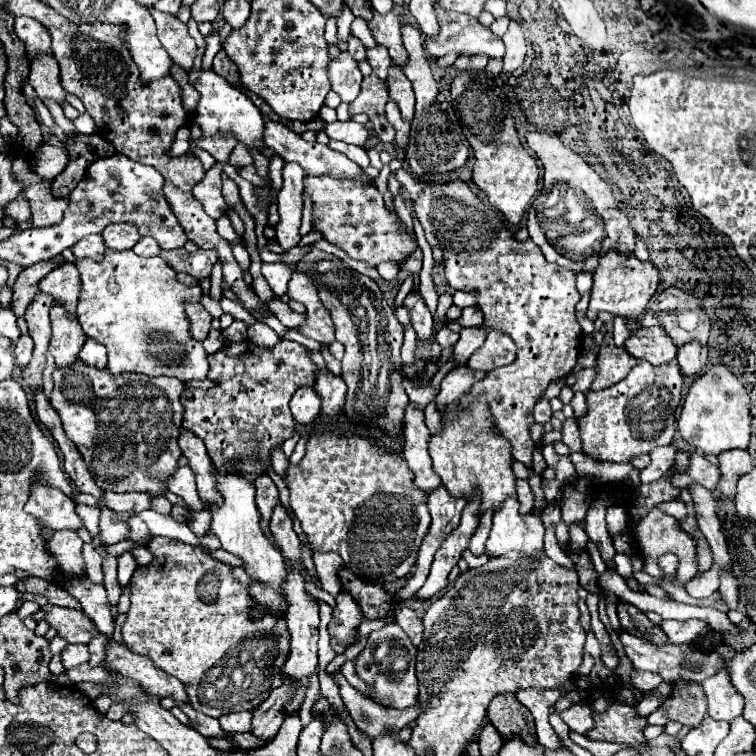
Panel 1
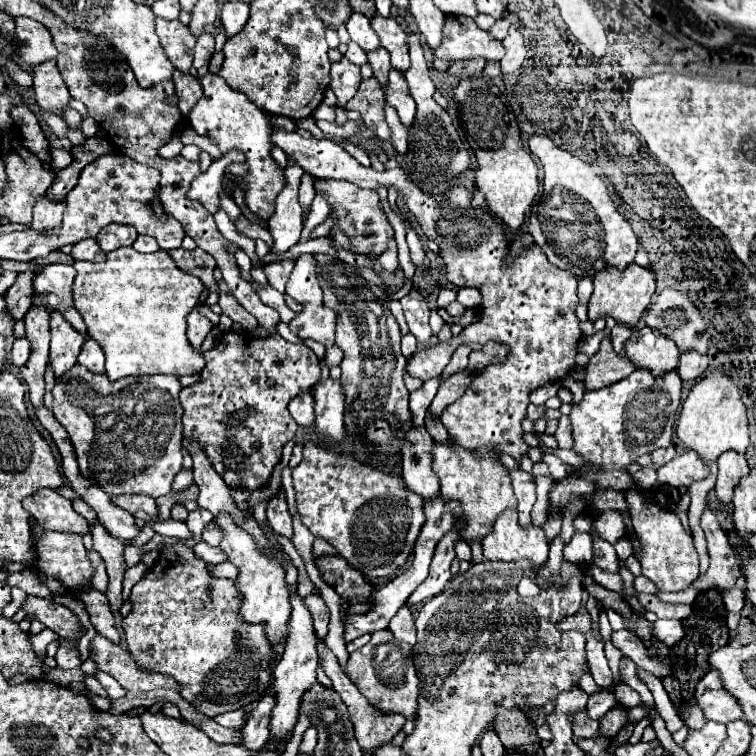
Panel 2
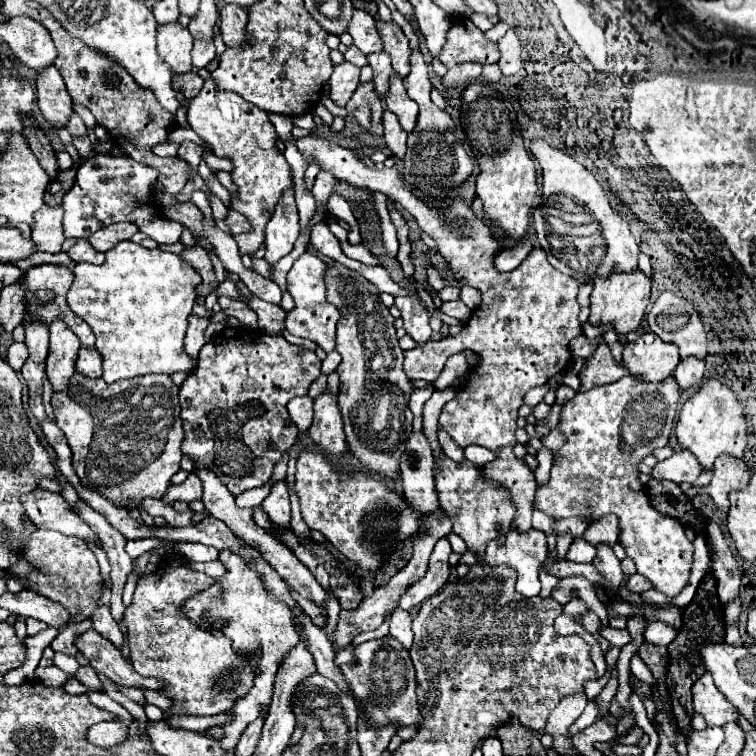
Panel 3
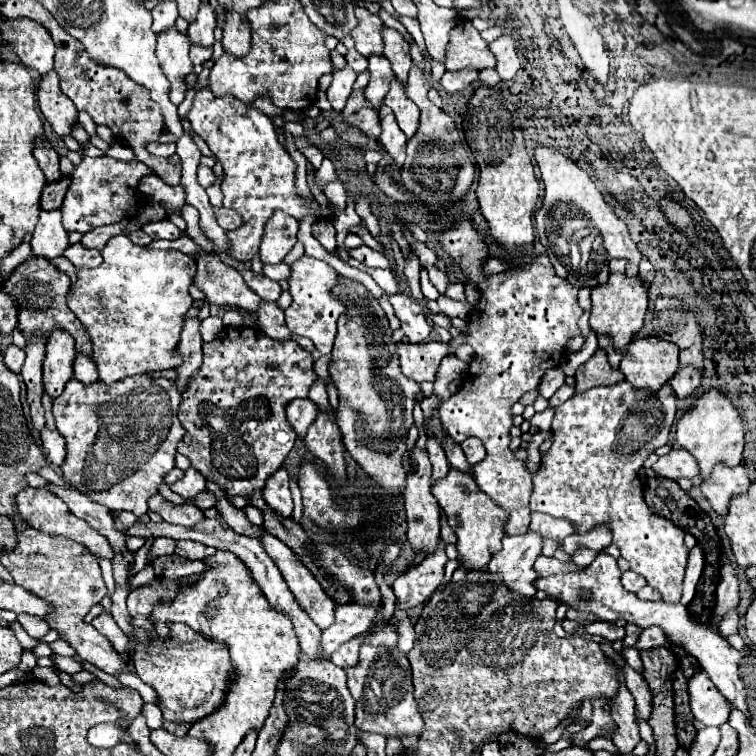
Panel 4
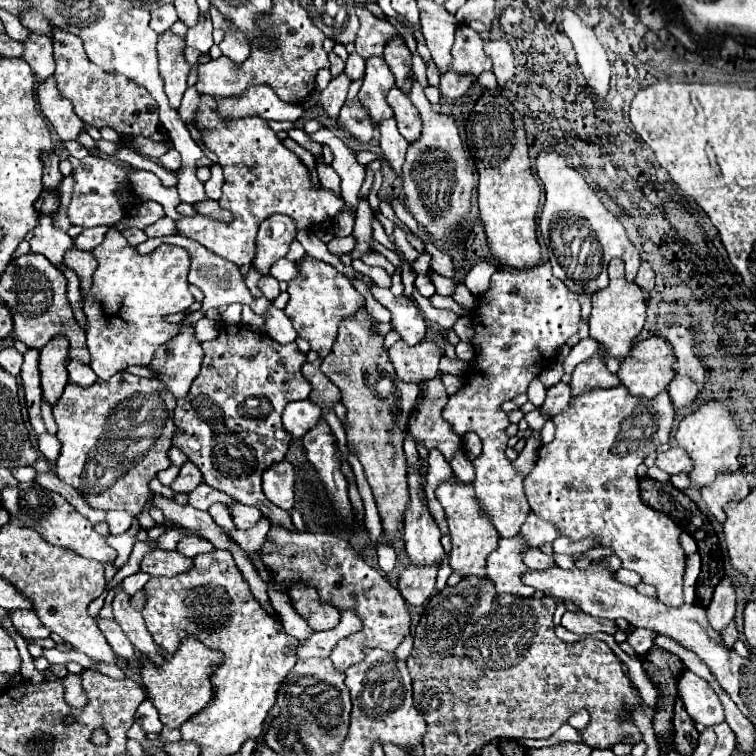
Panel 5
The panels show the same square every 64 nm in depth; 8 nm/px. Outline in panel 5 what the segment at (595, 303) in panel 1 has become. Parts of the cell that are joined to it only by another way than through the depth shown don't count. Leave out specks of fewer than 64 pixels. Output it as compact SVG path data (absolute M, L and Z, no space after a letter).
M620 258L612 260L608 266L610 284L592 294L592 314L590 314L590 336L604 346L604 350L610 356L624 358L628 356L632 344L636 342L636 336L640 334L646 318L646 292L636 282L628 282L624 278L624 262Z

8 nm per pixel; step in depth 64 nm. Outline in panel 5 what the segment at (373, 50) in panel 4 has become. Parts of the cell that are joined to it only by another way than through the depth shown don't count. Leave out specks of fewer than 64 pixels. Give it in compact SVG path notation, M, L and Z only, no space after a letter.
M364 6L356 8L356 16L360 18L360 28L356 34L356 52L362 58L382 56L386 42L398 34L396 28L386 20L376 18Z

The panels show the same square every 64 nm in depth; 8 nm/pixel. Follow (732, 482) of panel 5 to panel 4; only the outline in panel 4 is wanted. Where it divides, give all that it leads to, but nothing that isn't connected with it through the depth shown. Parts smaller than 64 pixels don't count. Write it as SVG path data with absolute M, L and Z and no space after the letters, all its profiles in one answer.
M716 464L712 476L708 480L702 480L700 490L712 504L712 508L720 514L728 514L728 504L730 498L742 492L746 492L750 486L748 470L744 466L726 466L726 464Z

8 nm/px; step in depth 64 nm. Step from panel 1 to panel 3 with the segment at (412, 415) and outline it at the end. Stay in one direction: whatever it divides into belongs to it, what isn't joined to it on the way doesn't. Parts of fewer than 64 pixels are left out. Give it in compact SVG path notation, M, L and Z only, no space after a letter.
M424 432L410 434L404 456L400 460L400 474L402 474L404 496L412 500L412 506L422 514L422 522L424 522L424 512L428 512L428 508L438 508L438 496L436 496L436 484L434 484L434 456Z

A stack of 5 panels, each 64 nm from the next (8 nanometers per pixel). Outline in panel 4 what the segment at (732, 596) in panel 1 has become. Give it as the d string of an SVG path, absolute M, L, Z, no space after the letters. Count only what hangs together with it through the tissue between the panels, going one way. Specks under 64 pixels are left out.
M732 608L732 610L728 610L728 612L726 612L724 620L720 622L718 632L720 632L720 636L722 636L722 638L726 638L726 636L730 636L730 634L738 632L738 610L736 610L736 608Z

